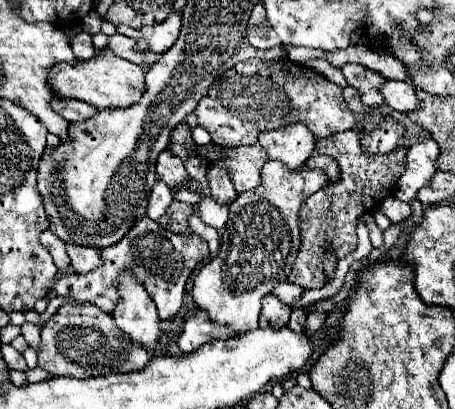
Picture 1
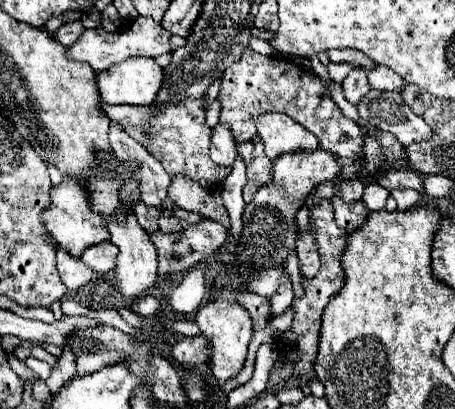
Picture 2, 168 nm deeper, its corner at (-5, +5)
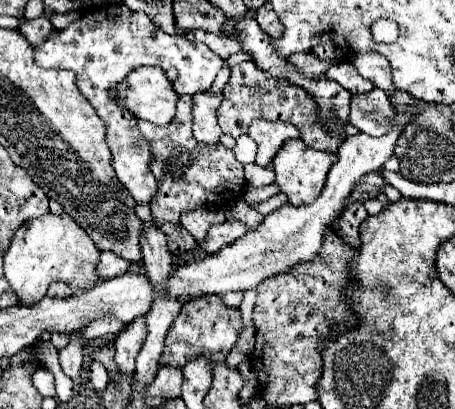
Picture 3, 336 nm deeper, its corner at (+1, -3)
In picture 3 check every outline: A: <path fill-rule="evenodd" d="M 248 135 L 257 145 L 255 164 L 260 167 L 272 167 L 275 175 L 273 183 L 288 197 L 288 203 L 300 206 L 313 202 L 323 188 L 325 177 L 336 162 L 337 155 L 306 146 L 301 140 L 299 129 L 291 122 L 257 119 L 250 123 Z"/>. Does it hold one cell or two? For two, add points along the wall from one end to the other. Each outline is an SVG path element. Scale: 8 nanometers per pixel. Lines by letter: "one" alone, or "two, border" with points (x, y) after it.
A: two, border (300, 139), (289, 139), (273, 156), (270, 165)

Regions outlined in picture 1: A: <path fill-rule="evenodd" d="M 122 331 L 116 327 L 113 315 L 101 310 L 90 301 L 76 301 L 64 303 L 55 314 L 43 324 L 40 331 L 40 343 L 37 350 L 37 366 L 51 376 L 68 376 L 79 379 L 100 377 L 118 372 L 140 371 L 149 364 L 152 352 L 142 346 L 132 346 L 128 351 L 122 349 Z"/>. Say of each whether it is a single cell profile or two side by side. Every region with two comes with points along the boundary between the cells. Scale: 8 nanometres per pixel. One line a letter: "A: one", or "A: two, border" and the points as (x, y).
A: one

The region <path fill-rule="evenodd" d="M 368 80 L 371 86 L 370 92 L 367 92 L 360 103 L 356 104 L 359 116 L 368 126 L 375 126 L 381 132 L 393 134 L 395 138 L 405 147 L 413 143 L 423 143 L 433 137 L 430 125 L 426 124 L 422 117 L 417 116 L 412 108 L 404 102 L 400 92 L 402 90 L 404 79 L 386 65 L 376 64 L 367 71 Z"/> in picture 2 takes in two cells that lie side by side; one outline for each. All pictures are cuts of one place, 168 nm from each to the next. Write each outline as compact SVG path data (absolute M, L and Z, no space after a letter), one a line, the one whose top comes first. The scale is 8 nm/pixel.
M378 63L368 69L367 76L371 89L400 93L405 83L404 79L391 68Z
M370 89L356 108L368 126L393 134L405 147L433 137L430 125L412 111L398 92Z

